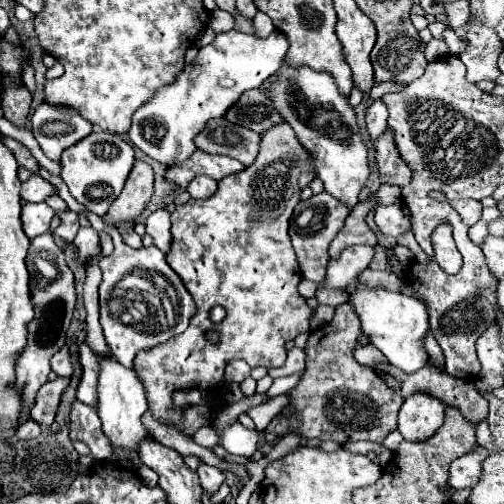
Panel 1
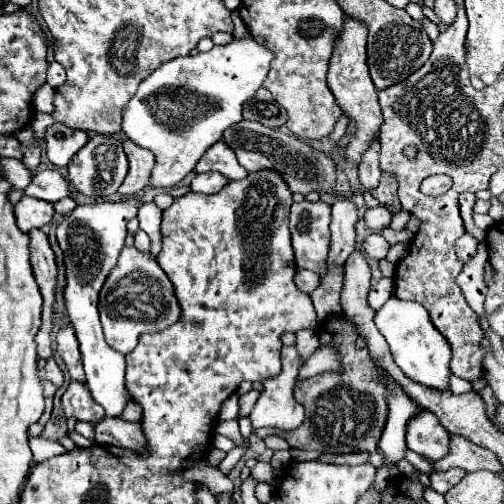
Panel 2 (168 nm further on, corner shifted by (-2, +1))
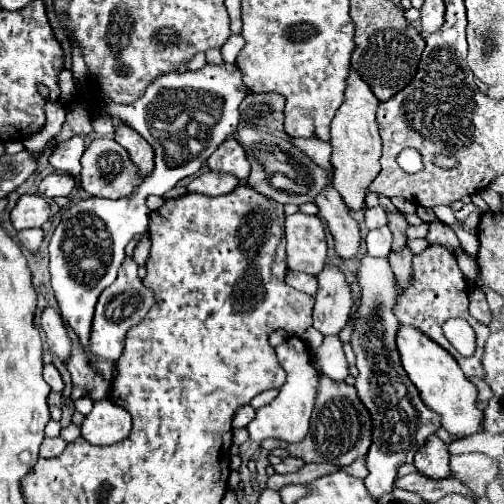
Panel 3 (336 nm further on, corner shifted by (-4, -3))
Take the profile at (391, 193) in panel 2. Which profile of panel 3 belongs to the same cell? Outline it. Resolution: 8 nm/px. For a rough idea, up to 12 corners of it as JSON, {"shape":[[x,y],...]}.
{"shape":[[387,212],[393,232],[393,250],[407,242],[407,220],[401,212]]}

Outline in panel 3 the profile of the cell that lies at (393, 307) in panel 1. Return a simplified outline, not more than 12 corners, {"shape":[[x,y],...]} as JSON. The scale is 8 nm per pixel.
{"shape":[[399,326],[409,380],[451,436],[481,432],[477,388],[415,326]]}

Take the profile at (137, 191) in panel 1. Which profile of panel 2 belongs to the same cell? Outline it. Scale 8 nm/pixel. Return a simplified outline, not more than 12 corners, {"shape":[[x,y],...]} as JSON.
{"shape":[[131,140],[123,142],[129,174],[119,192],[131,196],[149,184],[155,156]]}

